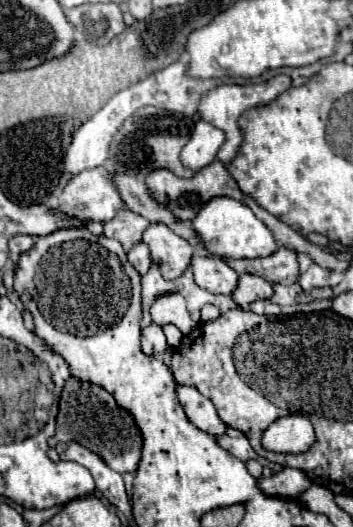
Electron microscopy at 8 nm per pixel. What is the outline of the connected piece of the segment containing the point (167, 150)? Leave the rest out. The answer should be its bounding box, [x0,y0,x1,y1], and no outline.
[108,107,194,177]

